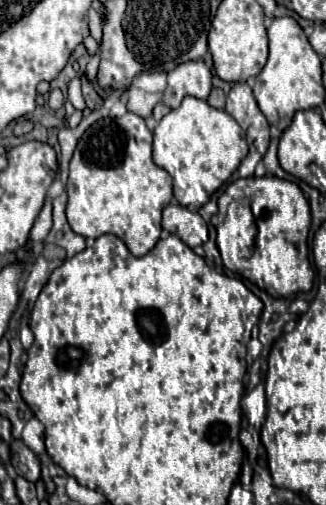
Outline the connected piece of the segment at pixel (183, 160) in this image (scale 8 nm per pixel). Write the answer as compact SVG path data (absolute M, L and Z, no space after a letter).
M185 97L183 103L169 111L153 131L153 159L173 177L173 185L177 187L175 197L191 211L203 207L211 195L229 181L245 155L247 141L239 123L227 111L215 109L197 97Z

